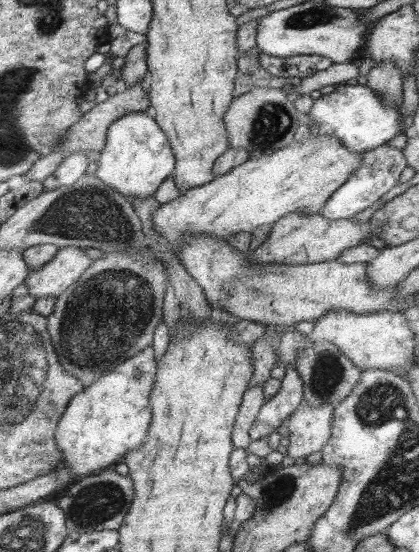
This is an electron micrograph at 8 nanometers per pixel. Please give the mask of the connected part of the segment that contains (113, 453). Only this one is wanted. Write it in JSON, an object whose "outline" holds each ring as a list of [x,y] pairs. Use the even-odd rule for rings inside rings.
{"outline":[[[151,345],[135,354],[135,358],[127,359],[112,372],[97,378],[79,395],[75,394],[75,399],[71,398],[71,407],[66,407],[63,423],[58,423],[59,431],[55,430],[55,435],[59,435],[59,447],[63,447],[60,465],[70,469],[74,481],[119,464],[121,457],[146,441],[152,422],[149,394],[154,388],[156,366]]]}

